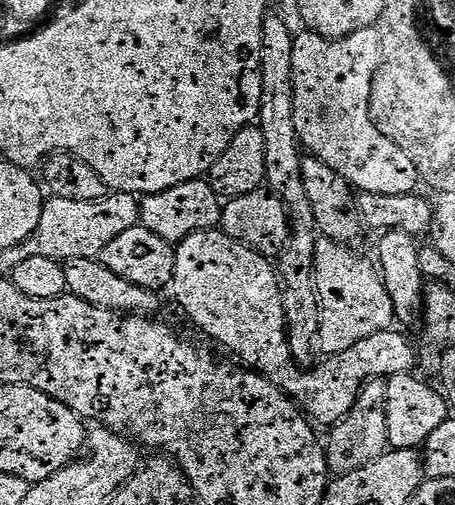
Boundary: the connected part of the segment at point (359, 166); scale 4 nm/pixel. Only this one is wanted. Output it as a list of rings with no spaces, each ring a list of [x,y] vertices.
[[[365,27],[356,33],[352,33],[343,39],[325,39],[323,35],[317,35],[315,31],[309,29],[303,30],[301,33],[293,36],[293,49],[291,61],[291,89],[292,89],[292,121],[295,122],[295,133],[297,142],[301,144],[305,150],[309,152],[313,158],[324,161],[324,165],[328,165],[328,169],[332,169],[336,173],[340,173],[340,177],[344,177],[344,181],[348,181],[355,192],[376,193],[377,195],[409,195],[415,190],[414,186],[419,186],[418,170],[416,165],[408,157],[408,153],[402,147],[396,146],[392,141],[388,141],[388,137],[384,137],[384,133],[380,133],[376,129],[376,125],[370,116],[370,94],[372,93],[372,81],[374,74],[378,68],[378,59],[380,58],[380,37],[374,27]]]

